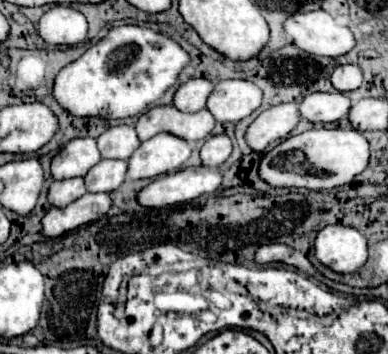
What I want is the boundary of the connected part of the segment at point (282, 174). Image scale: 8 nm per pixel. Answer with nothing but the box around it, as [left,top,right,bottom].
[259,128,369,190]

